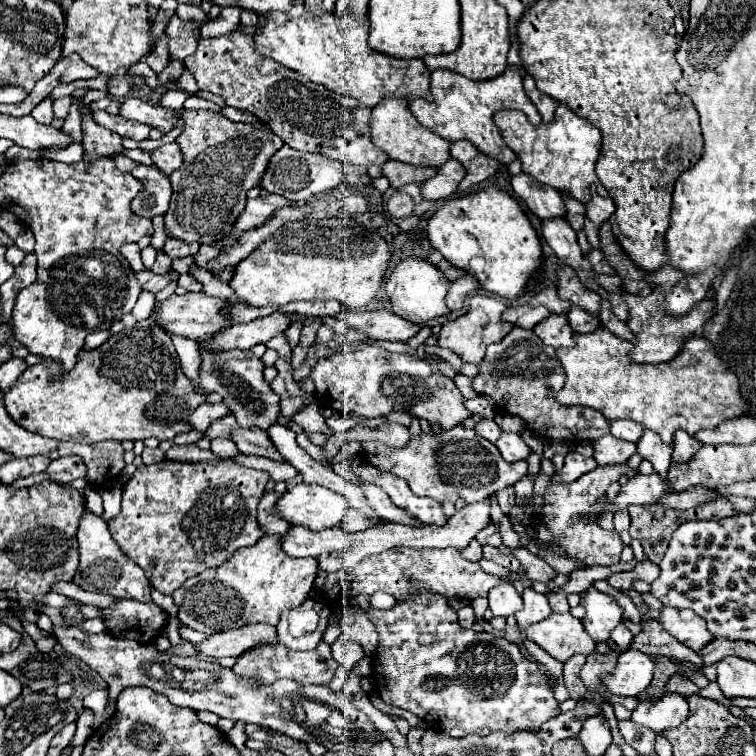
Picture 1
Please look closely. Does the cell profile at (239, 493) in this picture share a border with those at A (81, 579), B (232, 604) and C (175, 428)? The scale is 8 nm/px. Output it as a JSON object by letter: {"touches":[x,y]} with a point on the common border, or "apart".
{"A":{"touches":[126,555]},"B":{"touches":[218,565]},"C":"apart"}

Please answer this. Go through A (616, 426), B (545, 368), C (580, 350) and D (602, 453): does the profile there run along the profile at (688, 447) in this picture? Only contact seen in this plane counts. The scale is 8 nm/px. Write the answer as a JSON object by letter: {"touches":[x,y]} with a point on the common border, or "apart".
{"A":"apart","B":"apart","C":{"touches":[681,429]},"D":"apart"}

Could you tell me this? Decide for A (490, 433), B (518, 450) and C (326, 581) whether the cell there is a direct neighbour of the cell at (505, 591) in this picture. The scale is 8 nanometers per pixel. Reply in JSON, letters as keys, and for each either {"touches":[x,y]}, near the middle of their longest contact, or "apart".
{"A":"apart","B":"apart","C":{"touches":[493,587]}}

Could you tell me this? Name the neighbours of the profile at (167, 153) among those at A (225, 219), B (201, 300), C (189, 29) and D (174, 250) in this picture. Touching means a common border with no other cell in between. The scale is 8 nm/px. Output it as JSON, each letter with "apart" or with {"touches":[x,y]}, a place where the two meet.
{"A":{"touches":[181,157]},"B":"apart","C":"apart","D":"apart"}

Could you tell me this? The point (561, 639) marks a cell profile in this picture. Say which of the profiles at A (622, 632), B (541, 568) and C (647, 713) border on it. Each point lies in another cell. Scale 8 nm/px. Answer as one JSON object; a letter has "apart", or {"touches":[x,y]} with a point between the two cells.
{"A":"apart","B":"apart","C":"apart"}

